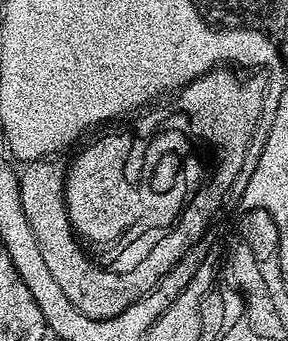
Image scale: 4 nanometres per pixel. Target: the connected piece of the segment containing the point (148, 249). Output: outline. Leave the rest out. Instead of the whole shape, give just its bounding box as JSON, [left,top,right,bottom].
[20,160,223,320]

